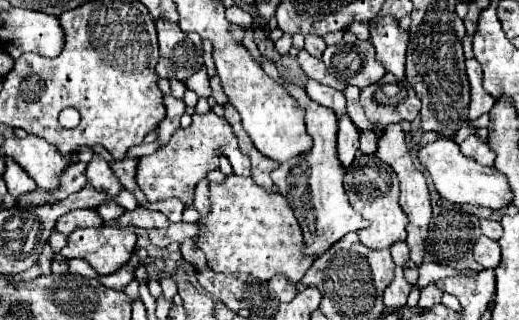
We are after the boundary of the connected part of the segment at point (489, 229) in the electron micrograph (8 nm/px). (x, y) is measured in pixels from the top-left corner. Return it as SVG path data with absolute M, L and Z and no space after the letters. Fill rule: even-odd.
M480 220L480 232L484 234L484 236L488 236L488 238L492 238L492 240L498 240L500 238L500 230L502 230L502 226L498 224L498 222L494 222L494 220Z

